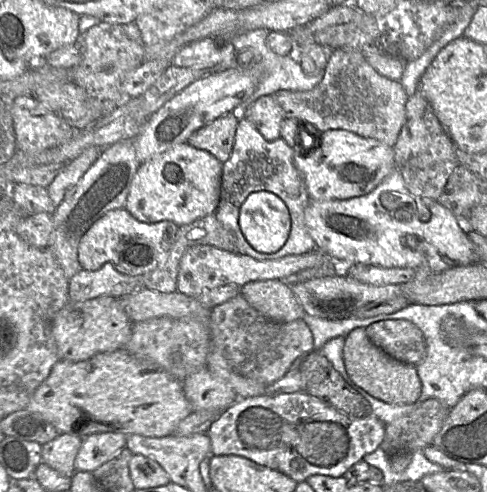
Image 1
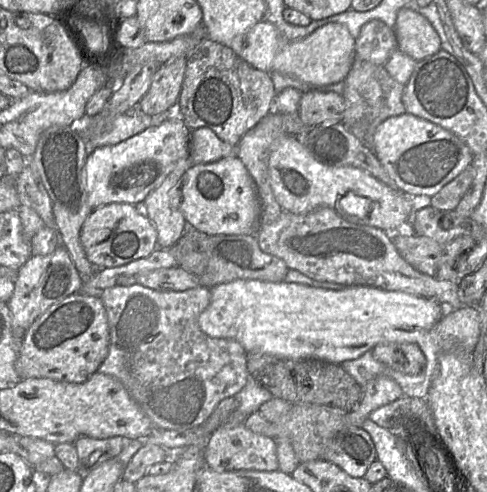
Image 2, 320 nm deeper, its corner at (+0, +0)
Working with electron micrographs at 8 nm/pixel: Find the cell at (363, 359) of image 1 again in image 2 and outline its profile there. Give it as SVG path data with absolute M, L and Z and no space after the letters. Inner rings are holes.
M381 343L372 349L373 357L389 368L408 375L421 373L426 358L417 343Z

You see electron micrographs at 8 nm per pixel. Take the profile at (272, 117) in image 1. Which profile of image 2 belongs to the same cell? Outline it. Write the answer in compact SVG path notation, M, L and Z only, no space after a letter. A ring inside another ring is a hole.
M308 91L303 93L297 114L306 127L323 122L339 122L345 102L341 94L334 91Z

